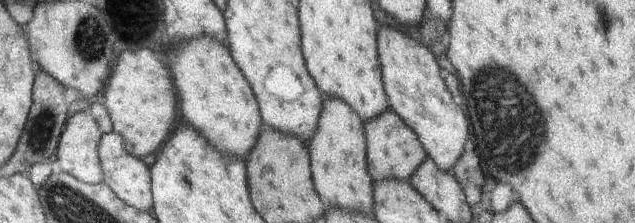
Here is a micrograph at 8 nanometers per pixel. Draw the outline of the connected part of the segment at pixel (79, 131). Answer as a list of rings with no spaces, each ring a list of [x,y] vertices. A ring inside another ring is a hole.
[[[78,111],[70,120],[57,152],[57,168],[81,181],[100,184],[105,180],[100,145],[103,129],[91,113]]]

